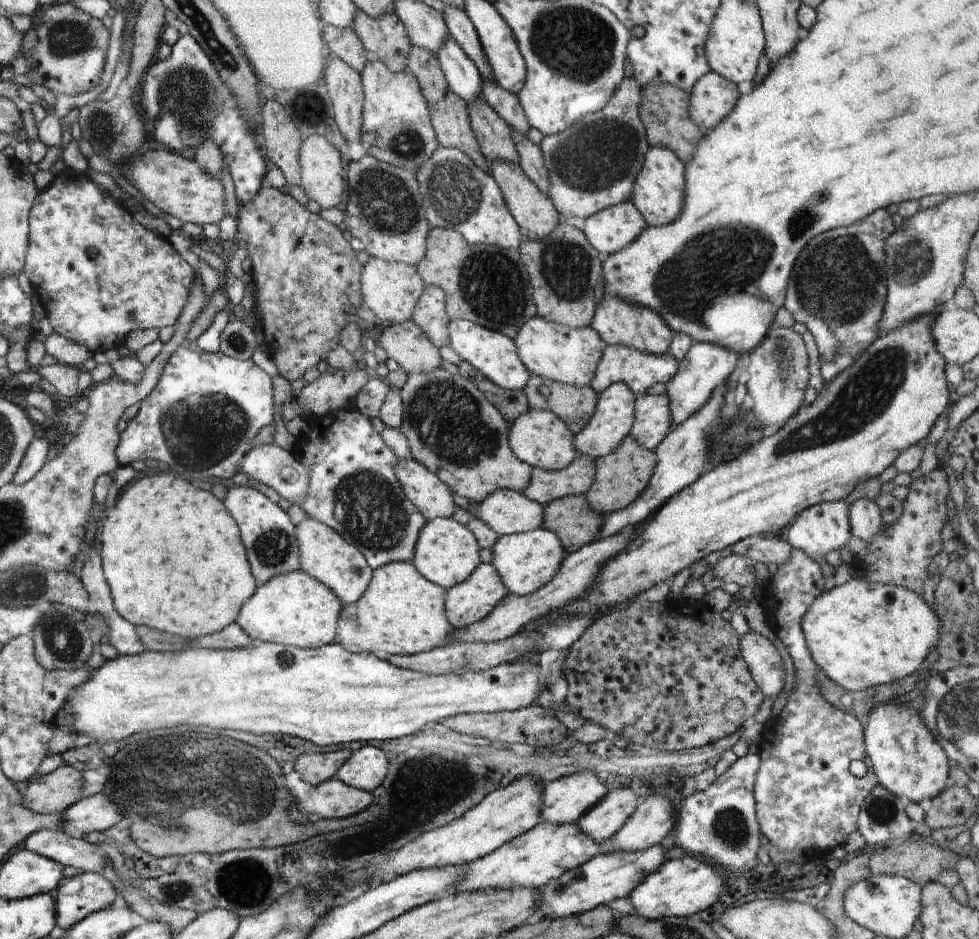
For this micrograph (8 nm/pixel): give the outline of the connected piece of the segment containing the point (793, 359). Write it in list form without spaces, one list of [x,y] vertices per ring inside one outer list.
[[[771,326],[767,332],[766,338],[752,352],[749,352],[748,360],[750,364],[747,367],[748,382],[747,388],[747,404],[749,408],[756,414],[754,418],[762,424],[762,426],[780,426],[798,412],[798,408],[803,406],[805,400],[805,390],[808,386],[808,353],[802,335],[795,332],[792,328]]]

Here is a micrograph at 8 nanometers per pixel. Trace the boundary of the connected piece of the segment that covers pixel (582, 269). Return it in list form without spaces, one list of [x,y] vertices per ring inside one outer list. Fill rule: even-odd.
[[[564,223],[542,240],[524,238],[518,246],[532,285],[537,314],[556,324],[588,327],[596,310],[596,286],[602,280],[602,260],[580,229]]]

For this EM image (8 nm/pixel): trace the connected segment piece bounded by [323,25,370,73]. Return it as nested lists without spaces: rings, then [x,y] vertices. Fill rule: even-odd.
[[[327,25],[324,28],[323,39],[331,55],[338,56],[356,72],[362,72],[370,55],[352,27],[338,28]]]

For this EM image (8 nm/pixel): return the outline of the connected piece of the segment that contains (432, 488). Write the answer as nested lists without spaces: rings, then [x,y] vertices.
[[[398,460],[394,474],[406,498],[417,506],[418,512],[428,520],[450,518],[456,510],[453,492],[436,474],[417,460]]]

